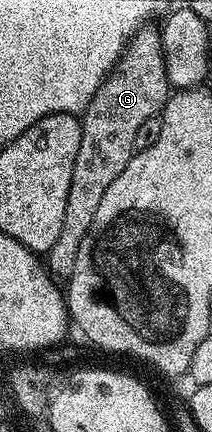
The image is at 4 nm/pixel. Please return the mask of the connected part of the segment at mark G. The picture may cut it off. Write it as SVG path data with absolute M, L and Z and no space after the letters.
M153 25L140 27L125 46L125 51L121 55L121 60L117 62L117 66L101 82L101 87L95 93L89 108L80 116L79 153L75 157L75 169L71 169L71 189L67 189L67 205L63 212L62 228L58 240L45 253L46 268L54 278L67 279L74 271L79 246L83 243L87 230L91 229L91 221L95 221L95 213L100 203L103 202L103 196L107 194L107 188L113 184L115 177L119 177L119 173L123 173L123 169L127 169L127 161L131 161L135 153L135 129L139 129L139 125L143 125L147 117L160 115L170 94L171 88L165 72L165 50L161 44L161 32Z

